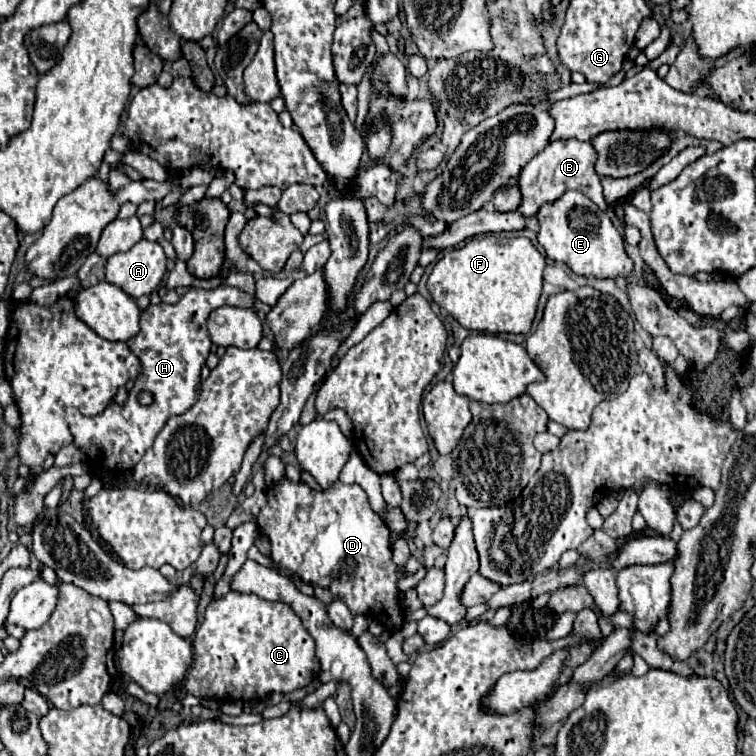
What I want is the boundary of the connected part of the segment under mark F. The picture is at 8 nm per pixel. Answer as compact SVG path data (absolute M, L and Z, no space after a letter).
M524 236L518 238L474 238L464 248L446 252L438 264L432 268L428 278L428 290L434 302L456 318L464 328L484 332L484 334L528 334L536 316L538 300L542 294L542 272L546 268L544 256L532 246Z

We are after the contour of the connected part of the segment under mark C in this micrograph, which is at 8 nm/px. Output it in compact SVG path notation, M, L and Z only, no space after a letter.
M230 590L224 596L212 598L212 602L204 612L204 620L198 626L192 640L194 664L188 670L186 680L182 682L182 690L196 698L222 702L222 700L252 700L258 698L258 694L272 694L274 690L304 688L320 672L314 648L316 646L312 638L308 638L308 632L304 630L304 626L300 626L300 618L292 614L290 606L284 606L284 602L262 600L256 594L242 594Z

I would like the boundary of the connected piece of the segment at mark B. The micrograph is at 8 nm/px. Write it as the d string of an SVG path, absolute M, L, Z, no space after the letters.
M576 140L550 142L538 156L534 156L524 166L524 170L518 178L518 188L520 188L522 202L516 208L516 212L522 214L524 218L532 218L542 204L558 200L566 190L580 190L588 198L592 198L598 204L600 210L607 211L610 209L602 198L600 176L592 170L592 158L596 158L596 154L592 154L592 144L590 142L576 142Z

